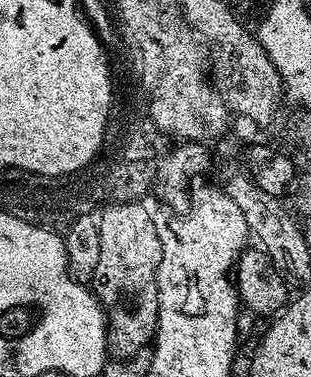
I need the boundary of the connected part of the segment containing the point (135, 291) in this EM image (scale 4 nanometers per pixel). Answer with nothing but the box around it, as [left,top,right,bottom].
[90,203,162,357]

